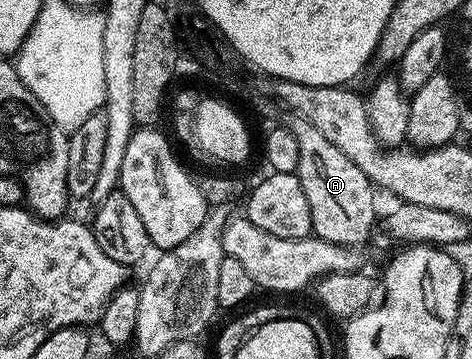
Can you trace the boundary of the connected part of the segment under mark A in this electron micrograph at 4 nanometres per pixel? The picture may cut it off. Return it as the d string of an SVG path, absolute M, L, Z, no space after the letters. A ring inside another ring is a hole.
M294 113L288 114L285 126L293 133L300 146L300 163L298 169L301 189L309 197L311 210L311 229L316 239L333 241L333 245L358 248L371 235L375 227L376 188L369 177L321 133L308 119Z

